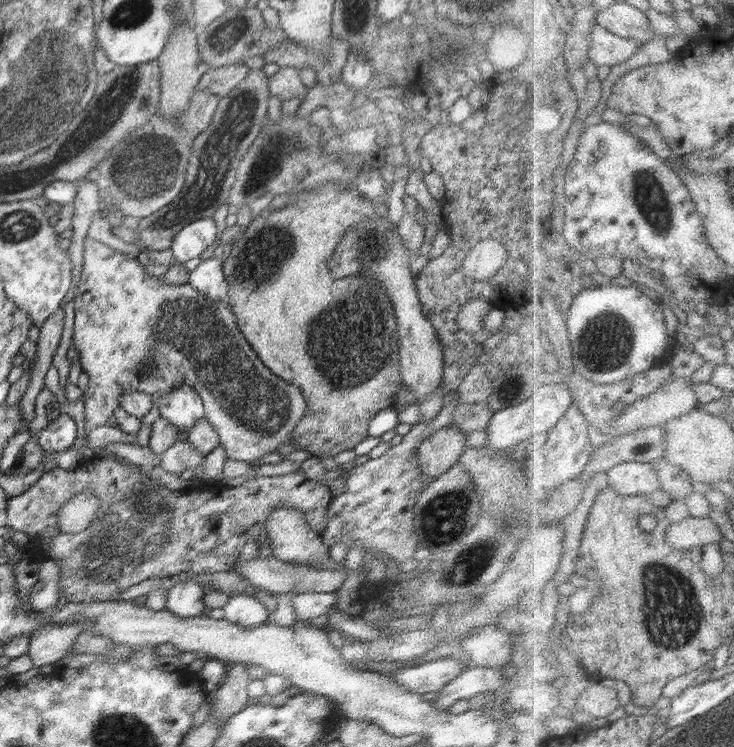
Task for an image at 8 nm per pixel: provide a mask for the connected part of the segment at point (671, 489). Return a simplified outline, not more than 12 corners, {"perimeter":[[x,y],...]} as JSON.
{"perimeter":[[666,460],[655,468],[662,489],[672,500],[685,502],[695,492],[694,478],[685,468]]}

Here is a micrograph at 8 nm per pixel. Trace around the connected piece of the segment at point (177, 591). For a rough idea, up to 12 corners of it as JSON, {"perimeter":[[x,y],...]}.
{"perimeter":[[194,579],[166,590],[165,609],[182,618],[200,617],[203,585]]}

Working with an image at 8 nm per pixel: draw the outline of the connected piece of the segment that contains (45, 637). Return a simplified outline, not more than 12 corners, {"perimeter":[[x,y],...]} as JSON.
{"perimeter":[[80,623],[40,625],[30,636],[33,667],[68,663]]}

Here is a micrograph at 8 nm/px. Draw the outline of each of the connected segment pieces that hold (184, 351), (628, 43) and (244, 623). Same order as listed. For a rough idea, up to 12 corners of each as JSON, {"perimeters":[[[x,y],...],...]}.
{"perimeters":[[[84,240],[84,429],[192,386],[228,460],[290,442],[304,396],[227,300]],[[612,31],[592,36],[594,68],[628,62],[642,41]],[[231,594],[220,609],[228,622],[246,628],[271,621],[256,596]]]}

